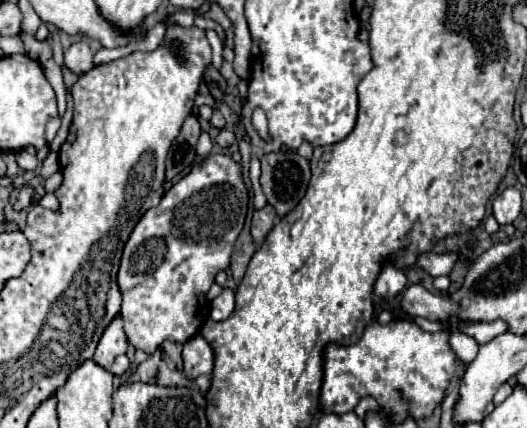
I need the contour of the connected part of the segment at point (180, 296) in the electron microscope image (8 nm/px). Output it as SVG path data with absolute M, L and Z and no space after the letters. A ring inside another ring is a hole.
M211 155L203 163L195 165L189 175L175 183L161 199L161 203L149 209L131 231L123 257L119 263L119 291L123 295L121 319L129 343L147 355L155 353L163 341L185 343L197 335L209 317L207 291L215 281L217 271L229 267L233 243L243 229L247 215L249 193L241 177L241 165L227 155Z

